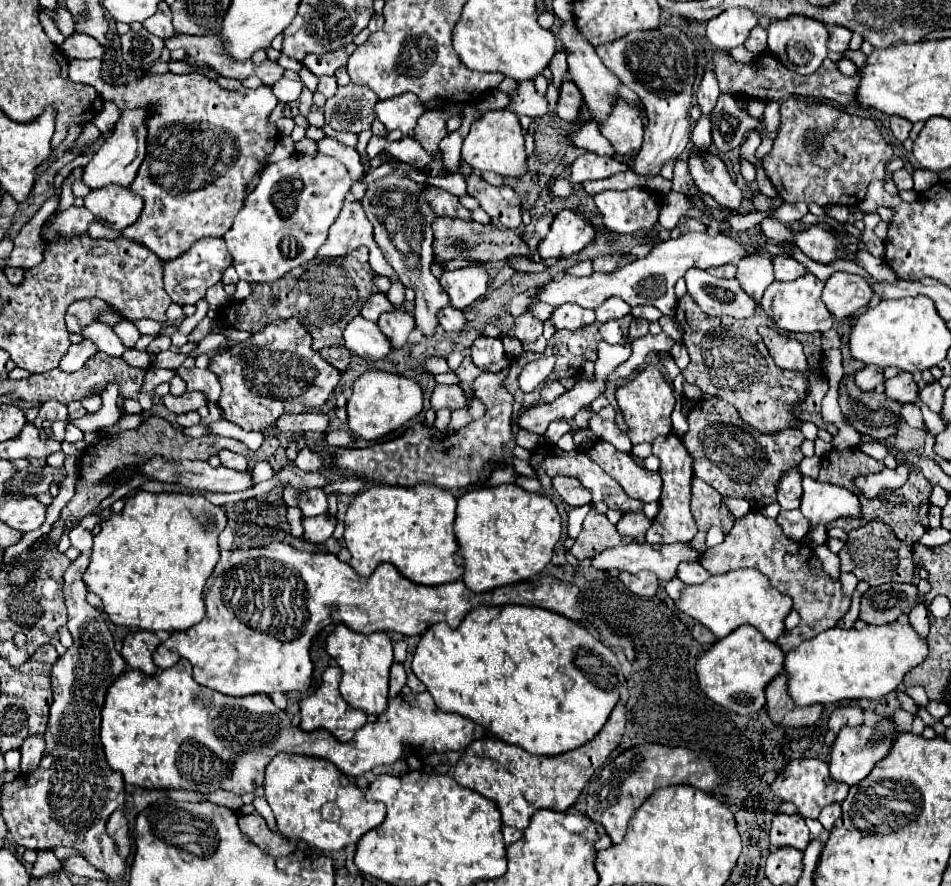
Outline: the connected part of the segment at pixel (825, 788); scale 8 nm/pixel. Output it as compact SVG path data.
M800 759L800 761L792 761L774 781L772 781L772 793L776 793L780 799L790 801L798 807L798 813L806 819L816 819L820 815L820 811L826 805L834 803L834 795L836 795L836 787L838 783L830 779L830 771L828 771L828 763L820 761L820 759Z

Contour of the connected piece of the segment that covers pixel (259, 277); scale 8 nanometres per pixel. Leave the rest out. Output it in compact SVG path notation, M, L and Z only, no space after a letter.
M294 153L284 161L270 163L262 171L258 187L246 197L232 229L224 235L238 277L248 283L276 281L294 267L314 259L352 183L346 167L322 153Z

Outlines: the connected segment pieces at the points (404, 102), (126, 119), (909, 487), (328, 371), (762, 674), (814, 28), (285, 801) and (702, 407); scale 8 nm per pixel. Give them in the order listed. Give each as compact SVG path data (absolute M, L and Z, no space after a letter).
M414 93L378 101L376 105L376 117L386 125L386 129L388 131L400 129L402 136L408 136L410 129L416 127L416 121L424 111L426 105Z
M126 109L116 123L116 129L108 139L102 141L100 149L92 155L88 165L84 167L82 173L82 183L86 183L90 189L102 189L108 185L124 185L128 187L136 173L140 163L144 161L146 155L146 137L148 137L148 127L146 127L146 117L148 113L144 109Z
M912 469L908 481L902 487L898 487L898 489L888 489L884 493L880 493L880 497L876 497L876 499L866 499L864 495L858 495L860 503L862 503L860 525L864 525L864 523L868 523L872 519L884 521L886 525L892 527L894 535L902 543L914 545L914 543L920 541L920 537L929 529L930 493L932 493L932 485L926 481L926 477L922 477L920 469Z
M290 317L284 321L272 321L270 325L266 325L266 329L252 333L248 341L230 345L224 351L212 355L208 369L218 377L222 385L218 407L222 409L224 419L240 425L244 431L266 431L274 427L274 421L278 421L282 413L302 413L322 407L328 401L334 387L338 385L340 371L326 363L320 357L320 353L314 351L310 345L312 337L308 329L298 319Z
M742 625L728 637L714 643L714 647L704 653L696 663L696 675L700 689L718 705L740 713L750 715L764 707L766 685L784 669L784 653L772 641L766 641L758 629L752 625Z
M790 15L788 19L772 21L768 27L768 49L774 53L774 57L778 57L778 61L782 61L782 65L800 75L810 75L822 65L828 53L826 41L828 41L826 25L804 15Z
M274 755L266 765L264 795L284 837L300 837L322 851L340 851L342 847L356 843L386 817L386 807L382 803L366 801L362 791L352 787L336 765L304 755Z
M720 399L698 401L688 413L688 425L690 429L682 437L682 443L694 457L694 475L714 487L722 497L746 499L756 511L776 501L776 485L782 473L798 467L804 459L800 451L804 441L802 431L760 433L752 425L746 425L730 403Z

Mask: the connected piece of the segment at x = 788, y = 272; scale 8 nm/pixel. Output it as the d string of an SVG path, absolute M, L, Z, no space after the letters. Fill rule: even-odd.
M788 255L774 257L774 277L776 281L794 281L806 273L806 267L798 261L794 261Z

